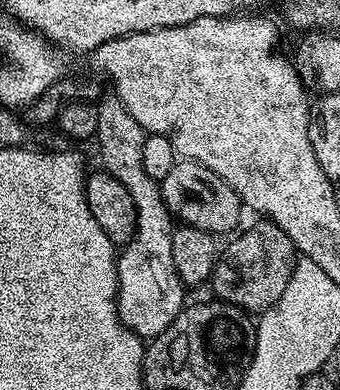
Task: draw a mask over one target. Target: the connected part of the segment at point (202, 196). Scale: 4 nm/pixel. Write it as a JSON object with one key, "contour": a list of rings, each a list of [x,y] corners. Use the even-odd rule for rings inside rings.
{"contour":[[[189,160],[175,161],[172,172],[164,176],[160,185],[164,204],[179,223],[195,226],[215,236],[226,233],[229,235],[239,229],[238,221],[241,220],[242,213],[244,213],[242,201],[236,196],[232,187],[224,184],[224,180],[216,176],[216,172],[204,168],[204,164]]]}

